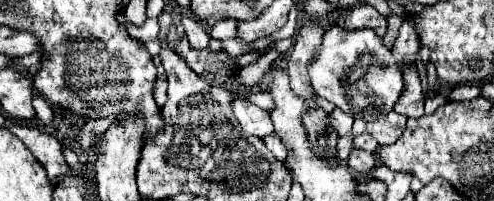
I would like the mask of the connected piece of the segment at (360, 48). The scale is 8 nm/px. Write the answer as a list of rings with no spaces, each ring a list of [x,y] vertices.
[[[332,26],[324,34],[324,42],[318,48],[318,56],[310,62],[308,72],[312,86],[318,96],[332,102],[336,108],[352,116],[364,116],[366,122],[378,120],[394,110],[394,104],[404,92],[402,70],[394,60],[392,52],[384,46],[382,38],[370,30],[344,30]]]

